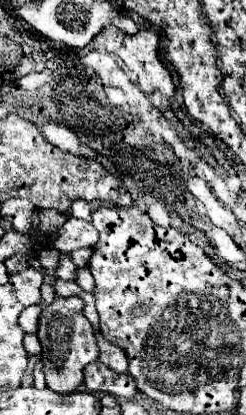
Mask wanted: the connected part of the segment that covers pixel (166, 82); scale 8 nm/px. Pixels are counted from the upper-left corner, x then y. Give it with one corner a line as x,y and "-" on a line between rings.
109,26
109,28
105,28
105,32
95,36
93,42
89,44
89,48
99,48
99,46
101,48
94,49
93,51
88,50
88,53
89,55
91,54
91,62
97,62
98,68
100,70
102,68
101,79
105,80
104,84
107,84
107,86
121,84
123,80
127,82
129,75
132,82
138,83
141,86
143,92
147,92
147,94
159,92
161,96
171,98
171,96
175,96
175,82
173,82
171,70
167,68
161,52
159,52
159,44
161,44
161,36
157,32
153,32
153,30
141,30
137,36
127,36
121,30

